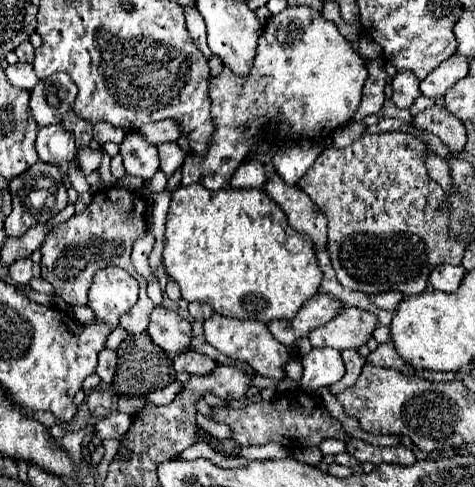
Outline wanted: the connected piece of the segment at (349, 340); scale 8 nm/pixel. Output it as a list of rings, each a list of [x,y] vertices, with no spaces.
[[[346,306],[342,314],[332,318],[332,322],[312,330],[308,338],[314,348],[326,348],[326,346],[334,350],[360,348],[368,342],[376,326],[378,326],[378,320],[372,312]]]

